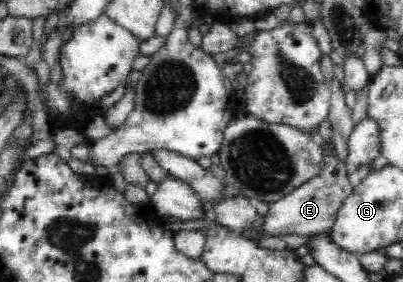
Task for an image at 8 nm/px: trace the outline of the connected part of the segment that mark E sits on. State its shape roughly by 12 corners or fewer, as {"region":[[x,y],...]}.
{"region":[[340,159],[268,204],[261,228],[241,233],[329,232],[353,189]]}

